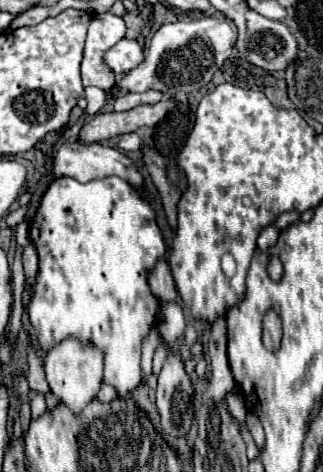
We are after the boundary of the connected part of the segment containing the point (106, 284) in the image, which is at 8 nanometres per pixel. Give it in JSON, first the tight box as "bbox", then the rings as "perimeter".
{"bbox":[27,177,165,395],"perimeter":[[[59,177],[45,191],[37,211],[29,233],[31,243],[39,251],[39,273],[27,309],[37,343],[43,351],[49,351],[67,337],[95,345],[103,351],[105,359],[103,381],[115,385],[119,395],[129,395],[141,383],[141,341],[155,325],[159,313],[159,301],[147,283],[147,273],[165,255],[165,241],[155,223],[155,213],[151,205],[119,177],[89,183]]]}

